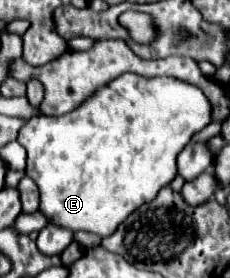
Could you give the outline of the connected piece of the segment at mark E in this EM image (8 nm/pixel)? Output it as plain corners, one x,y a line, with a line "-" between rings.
122,74
70,114
36,116
34,120
28,120
20,130
18,142
28,152
26,174
38,184
40,210
50,220
36,240
42,254
60,254
78,230
88,230
102,238
110,236
134,210
154,200
160,188
174,180
178,174
176,156
192,136
210,122
212,104
198,86
170,76
144,78
138,74

